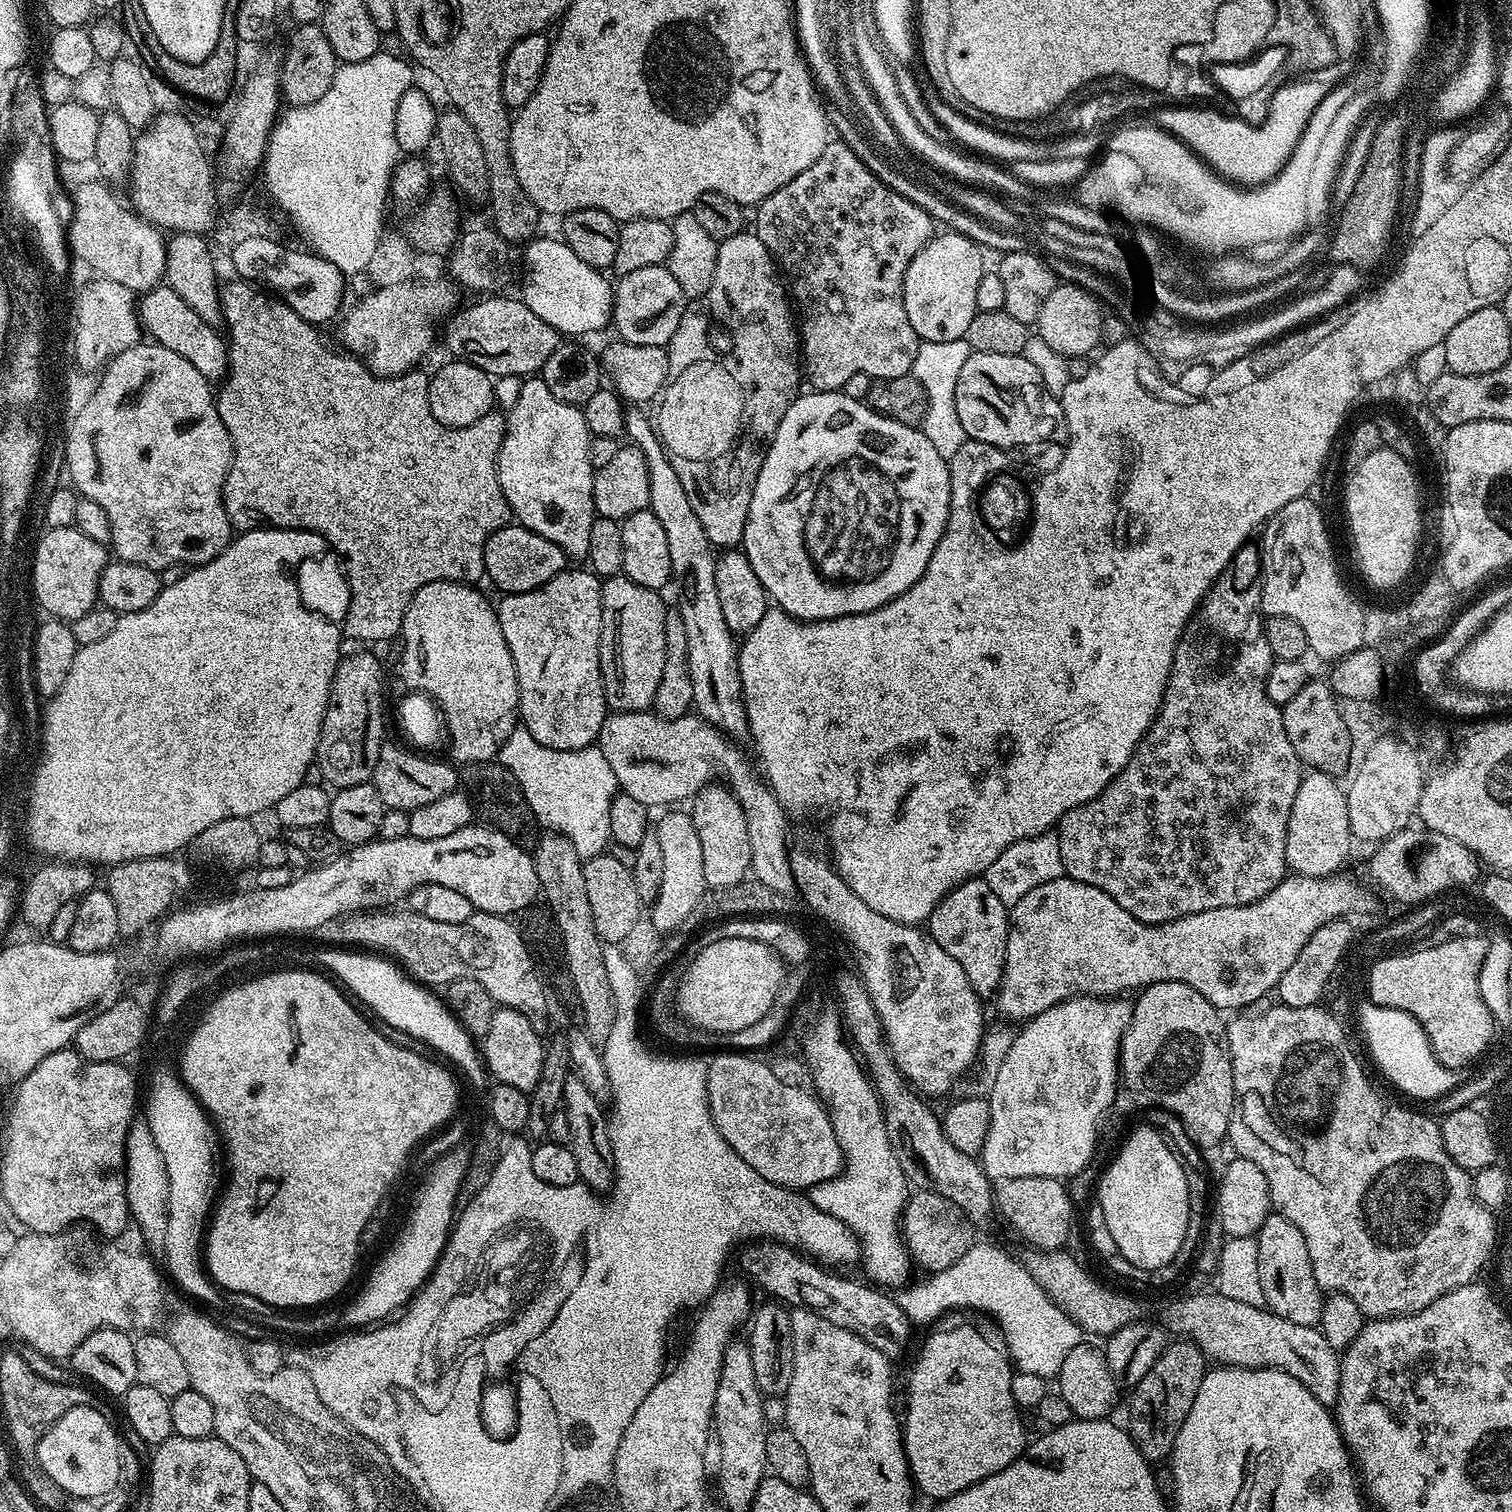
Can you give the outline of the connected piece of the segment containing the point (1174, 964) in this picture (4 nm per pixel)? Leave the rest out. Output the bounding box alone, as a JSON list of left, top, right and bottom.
[994,874,1350,1022]

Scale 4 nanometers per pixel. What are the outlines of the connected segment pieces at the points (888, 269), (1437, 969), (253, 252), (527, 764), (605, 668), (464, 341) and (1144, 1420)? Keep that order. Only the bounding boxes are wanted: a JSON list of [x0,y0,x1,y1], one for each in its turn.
[[755,142,934,392],[1368,934,1496,1069],[234,237,346,326],[498,726,618,850],[600,574,669,712],[442,294,562,378],[1127,1338,1210,1462]]

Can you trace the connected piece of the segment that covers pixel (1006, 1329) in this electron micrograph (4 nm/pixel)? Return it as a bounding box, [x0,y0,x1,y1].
[895,1242,1082,1378]

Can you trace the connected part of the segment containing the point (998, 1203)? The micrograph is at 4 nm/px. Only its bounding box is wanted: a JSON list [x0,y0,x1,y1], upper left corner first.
[994,1176,1074,1250]

